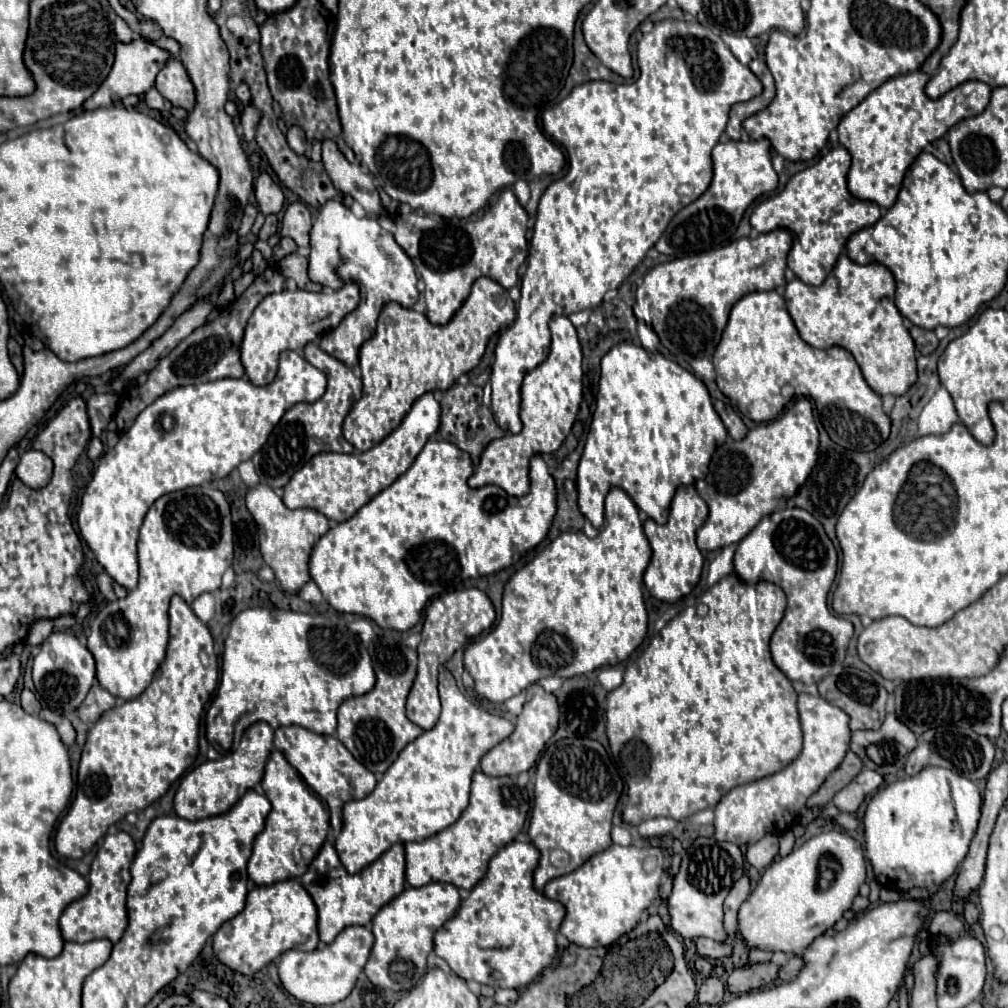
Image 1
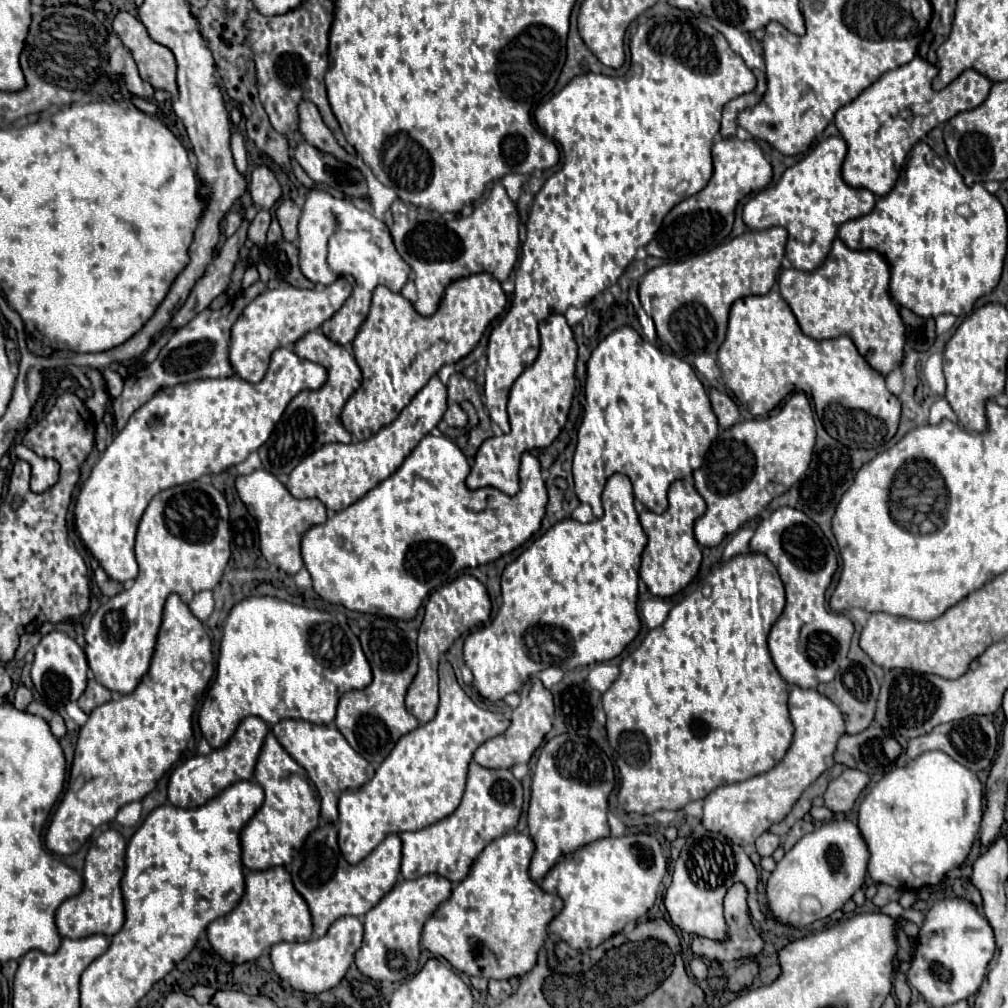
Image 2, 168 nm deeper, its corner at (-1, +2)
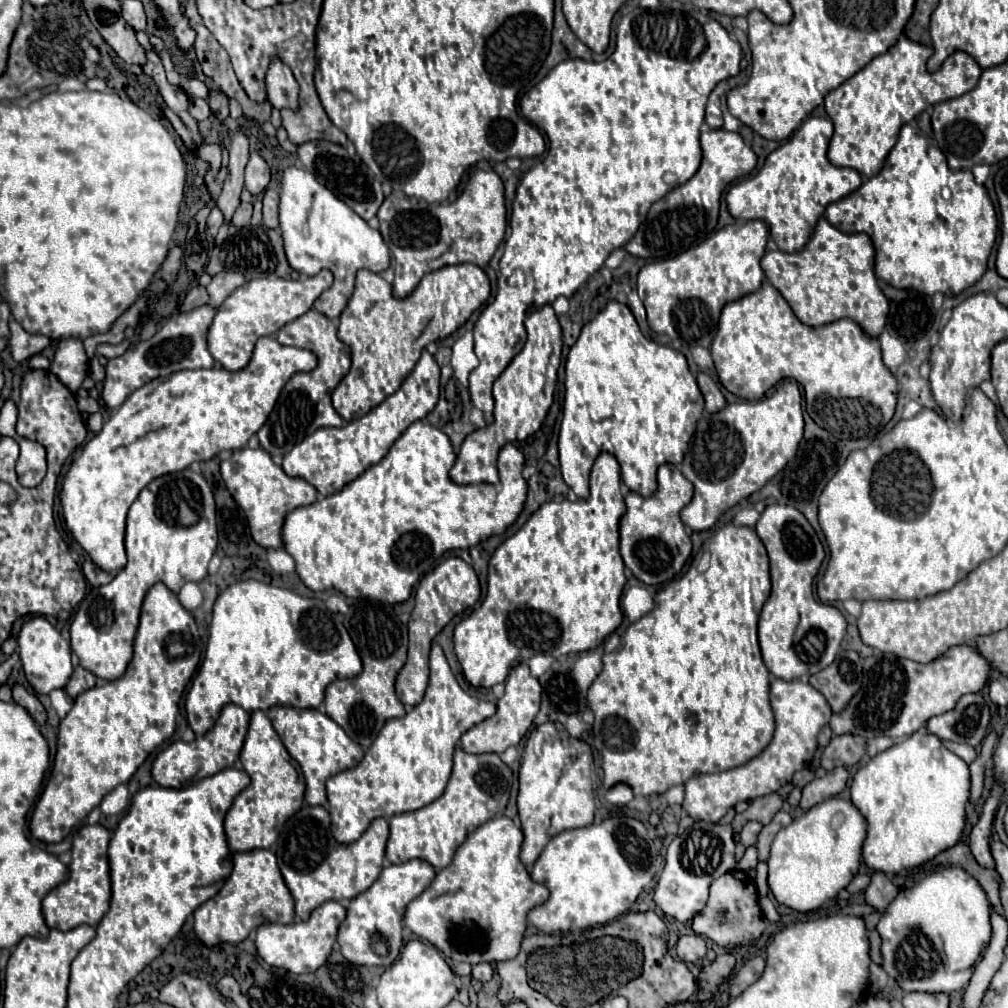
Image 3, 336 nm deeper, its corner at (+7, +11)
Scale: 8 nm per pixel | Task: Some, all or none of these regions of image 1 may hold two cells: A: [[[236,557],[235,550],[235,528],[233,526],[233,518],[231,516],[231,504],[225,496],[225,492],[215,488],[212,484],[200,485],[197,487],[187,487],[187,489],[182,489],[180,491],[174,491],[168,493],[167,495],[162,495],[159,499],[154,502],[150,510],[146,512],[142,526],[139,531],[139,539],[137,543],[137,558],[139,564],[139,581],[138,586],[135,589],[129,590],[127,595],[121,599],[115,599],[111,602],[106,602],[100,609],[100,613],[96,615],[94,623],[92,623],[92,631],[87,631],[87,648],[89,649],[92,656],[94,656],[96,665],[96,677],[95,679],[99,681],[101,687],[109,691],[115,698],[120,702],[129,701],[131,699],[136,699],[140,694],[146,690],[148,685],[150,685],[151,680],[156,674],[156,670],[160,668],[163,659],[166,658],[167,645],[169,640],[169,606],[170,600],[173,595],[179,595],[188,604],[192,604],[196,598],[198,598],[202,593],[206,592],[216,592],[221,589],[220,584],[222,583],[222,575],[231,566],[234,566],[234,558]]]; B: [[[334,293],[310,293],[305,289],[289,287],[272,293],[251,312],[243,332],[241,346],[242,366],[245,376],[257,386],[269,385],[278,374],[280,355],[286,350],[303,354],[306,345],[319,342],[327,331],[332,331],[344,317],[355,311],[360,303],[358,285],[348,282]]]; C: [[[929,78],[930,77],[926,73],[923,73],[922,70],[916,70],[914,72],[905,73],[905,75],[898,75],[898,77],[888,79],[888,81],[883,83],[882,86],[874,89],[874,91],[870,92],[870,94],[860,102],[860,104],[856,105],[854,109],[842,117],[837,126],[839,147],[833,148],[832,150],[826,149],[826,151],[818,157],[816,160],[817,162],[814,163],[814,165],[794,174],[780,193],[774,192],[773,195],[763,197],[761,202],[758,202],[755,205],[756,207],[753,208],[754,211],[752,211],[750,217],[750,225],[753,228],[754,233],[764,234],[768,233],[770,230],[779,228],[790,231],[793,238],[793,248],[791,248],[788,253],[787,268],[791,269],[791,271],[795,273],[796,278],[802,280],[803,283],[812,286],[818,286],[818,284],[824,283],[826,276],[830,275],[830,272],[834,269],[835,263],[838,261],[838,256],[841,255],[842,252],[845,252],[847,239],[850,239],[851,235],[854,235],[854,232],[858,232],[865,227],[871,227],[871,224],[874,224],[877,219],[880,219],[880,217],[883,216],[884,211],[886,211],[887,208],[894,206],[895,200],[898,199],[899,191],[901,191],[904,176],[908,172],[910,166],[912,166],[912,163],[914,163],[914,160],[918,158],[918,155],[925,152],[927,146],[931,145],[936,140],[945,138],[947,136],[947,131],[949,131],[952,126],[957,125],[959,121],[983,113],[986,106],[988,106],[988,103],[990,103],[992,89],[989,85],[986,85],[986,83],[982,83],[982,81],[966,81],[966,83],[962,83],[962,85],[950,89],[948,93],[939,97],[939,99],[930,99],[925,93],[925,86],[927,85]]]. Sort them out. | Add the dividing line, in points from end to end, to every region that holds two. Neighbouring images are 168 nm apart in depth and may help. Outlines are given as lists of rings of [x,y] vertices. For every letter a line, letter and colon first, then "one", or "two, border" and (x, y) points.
A: one
B: one
C: two, border (840, 146), (851, 156), (846, 177), (849, 192), (861, 200), (874, 202), (883, 211)

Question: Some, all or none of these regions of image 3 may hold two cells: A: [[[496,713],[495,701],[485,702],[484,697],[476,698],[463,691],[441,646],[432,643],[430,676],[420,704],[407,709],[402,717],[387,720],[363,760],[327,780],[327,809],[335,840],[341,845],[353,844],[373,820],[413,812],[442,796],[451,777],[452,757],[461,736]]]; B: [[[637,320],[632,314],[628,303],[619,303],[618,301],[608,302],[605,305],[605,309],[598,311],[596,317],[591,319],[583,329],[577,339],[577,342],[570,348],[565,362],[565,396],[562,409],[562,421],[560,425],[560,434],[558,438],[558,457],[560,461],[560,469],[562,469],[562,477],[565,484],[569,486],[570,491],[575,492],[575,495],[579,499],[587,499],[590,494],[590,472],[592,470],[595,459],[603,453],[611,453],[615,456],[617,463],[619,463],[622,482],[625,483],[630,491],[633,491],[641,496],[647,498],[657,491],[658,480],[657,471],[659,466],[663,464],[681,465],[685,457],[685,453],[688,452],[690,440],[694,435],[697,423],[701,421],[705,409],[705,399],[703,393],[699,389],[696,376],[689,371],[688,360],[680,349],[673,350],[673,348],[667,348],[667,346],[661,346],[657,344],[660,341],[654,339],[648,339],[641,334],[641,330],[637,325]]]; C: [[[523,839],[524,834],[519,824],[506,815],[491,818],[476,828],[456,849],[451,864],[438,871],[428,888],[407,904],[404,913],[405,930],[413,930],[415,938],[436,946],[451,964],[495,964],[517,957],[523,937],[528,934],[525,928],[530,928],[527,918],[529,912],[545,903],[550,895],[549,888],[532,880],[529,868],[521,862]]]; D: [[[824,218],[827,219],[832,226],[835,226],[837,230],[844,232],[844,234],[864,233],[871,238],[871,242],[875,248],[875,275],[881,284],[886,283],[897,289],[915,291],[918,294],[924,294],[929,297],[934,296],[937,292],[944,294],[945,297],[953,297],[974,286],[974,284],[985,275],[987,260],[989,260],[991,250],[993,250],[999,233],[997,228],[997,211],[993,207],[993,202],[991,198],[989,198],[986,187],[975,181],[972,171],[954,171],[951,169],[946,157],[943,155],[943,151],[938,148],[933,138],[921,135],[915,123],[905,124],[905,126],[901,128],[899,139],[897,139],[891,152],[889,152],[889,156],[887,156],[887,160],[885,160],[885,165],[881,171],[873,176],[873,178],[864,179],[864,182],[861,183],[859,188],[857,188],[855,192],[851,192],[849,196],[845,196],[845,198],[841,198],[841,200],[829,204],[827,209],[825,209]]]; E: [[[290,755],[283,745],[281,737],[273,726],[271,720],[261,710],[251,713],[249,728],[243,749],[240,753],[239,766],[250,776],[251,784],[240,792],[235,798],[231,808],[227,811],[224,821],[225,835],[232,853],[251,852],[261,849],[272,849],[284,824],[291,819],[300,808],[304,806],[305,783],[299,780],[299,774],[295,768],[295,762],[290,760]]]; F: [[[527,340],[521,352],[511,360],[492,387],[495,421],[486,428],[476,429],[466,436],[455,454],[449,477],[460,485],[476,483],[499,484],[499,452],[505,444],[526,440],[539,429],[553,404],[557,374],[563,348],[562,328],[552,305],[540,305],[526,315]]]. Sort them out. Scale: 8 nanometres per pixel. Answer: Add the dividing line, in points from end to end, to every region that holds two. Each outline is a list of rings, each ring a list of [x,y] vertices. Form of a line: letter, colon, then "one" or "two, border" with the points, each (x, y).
A: one
B: one
C: one
D: one
E: one
F: one

